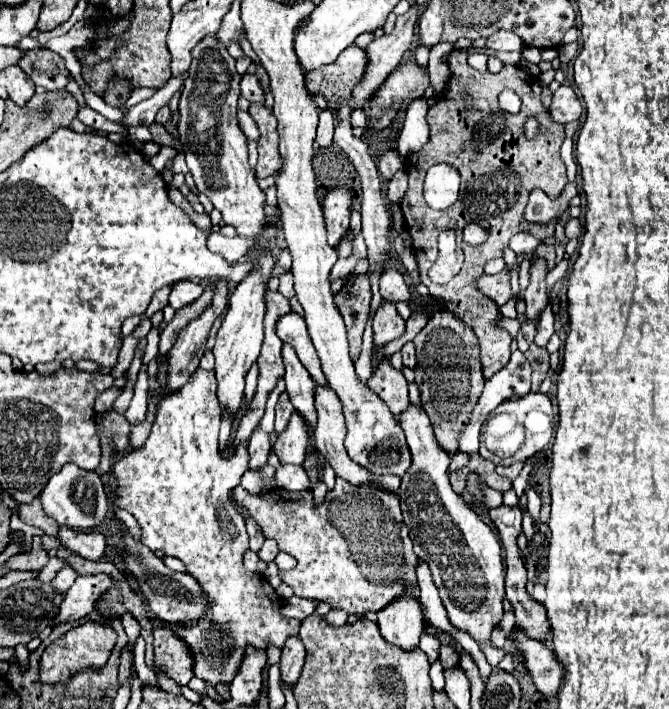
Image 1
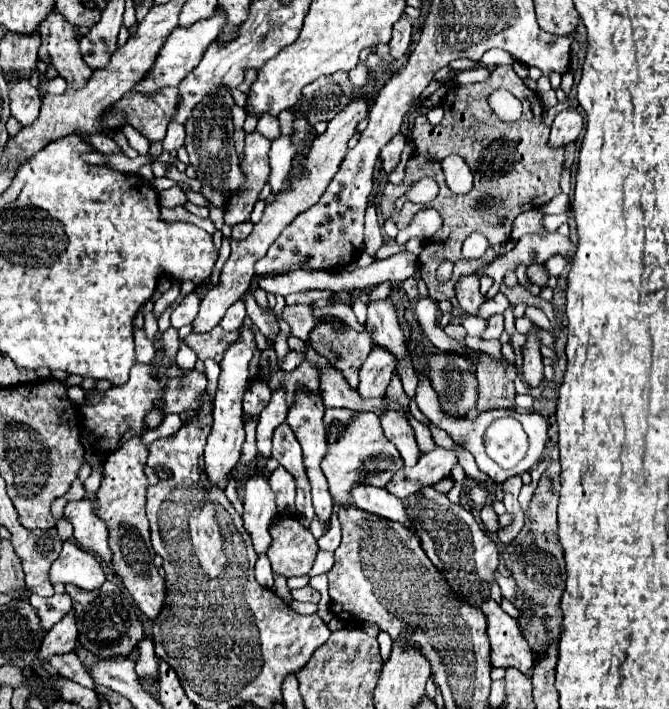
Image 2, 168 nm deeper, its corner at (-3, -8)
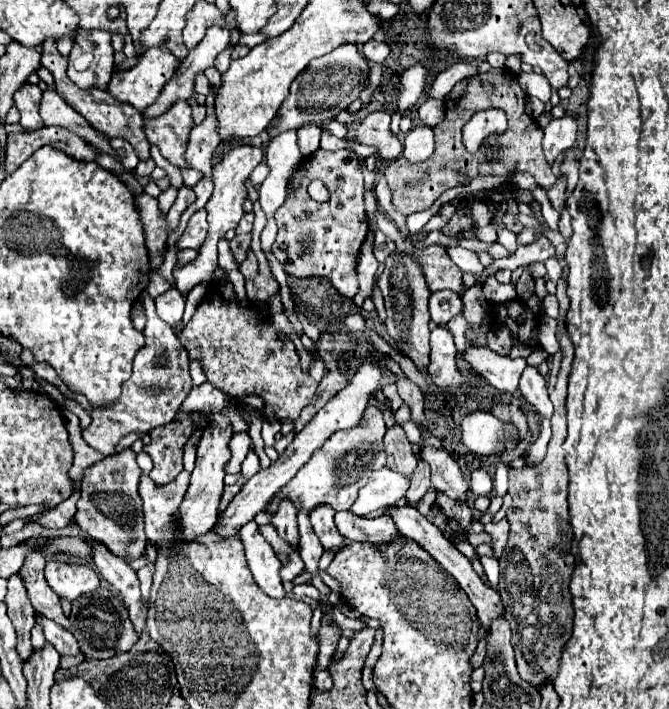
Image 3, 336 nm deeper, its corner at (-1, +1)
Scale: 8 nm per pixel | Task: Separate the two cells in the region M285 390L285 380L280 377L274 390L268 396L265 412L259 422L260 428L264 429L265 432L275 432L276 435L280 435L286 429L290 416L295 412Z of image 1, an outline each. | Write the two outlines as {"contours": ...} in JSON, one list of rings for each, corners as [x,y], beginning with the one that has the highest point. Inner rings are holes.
{"contours":[[[[280,377],[276,386],[274,387],[274,390],[272,390],[271,394],[268,396],[265,412],[259,422],[260,428],[264,429],[265,432],[275,432],[275,407],[277,405],[277,400],[280,393],[284,392],[285,390],[285,380],[283,380],[283,377]]],[[[284,391],[280,393],[275,407],[275,433],[280,435],[286,429],[290,416],[295,412],[295,408],[291,405],[288,394]]]]}

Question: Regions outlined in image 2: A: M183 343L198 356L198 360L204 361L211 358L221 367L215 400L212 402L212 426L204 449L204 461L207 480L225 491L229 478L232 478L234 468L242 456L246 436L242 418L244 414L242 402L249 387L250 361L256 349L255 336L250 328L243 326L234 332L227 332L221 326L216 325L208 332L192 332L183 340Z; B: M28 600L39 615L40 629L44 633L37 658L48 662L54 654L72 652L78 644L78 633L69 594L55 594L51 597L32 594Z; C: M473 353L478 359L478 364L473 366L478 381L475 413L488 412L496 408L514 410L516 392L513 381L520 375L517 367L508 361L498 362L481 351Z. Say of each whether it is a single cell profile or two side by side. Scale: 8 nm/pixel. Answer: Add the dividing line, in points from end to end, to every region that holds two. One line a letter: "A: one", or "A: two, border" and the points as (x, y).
A: two, border (240, 329), (238, 337), (223, 353), (220, 363)
B: two, border (73, 611), (65, 615), (44, 635)
C: one

